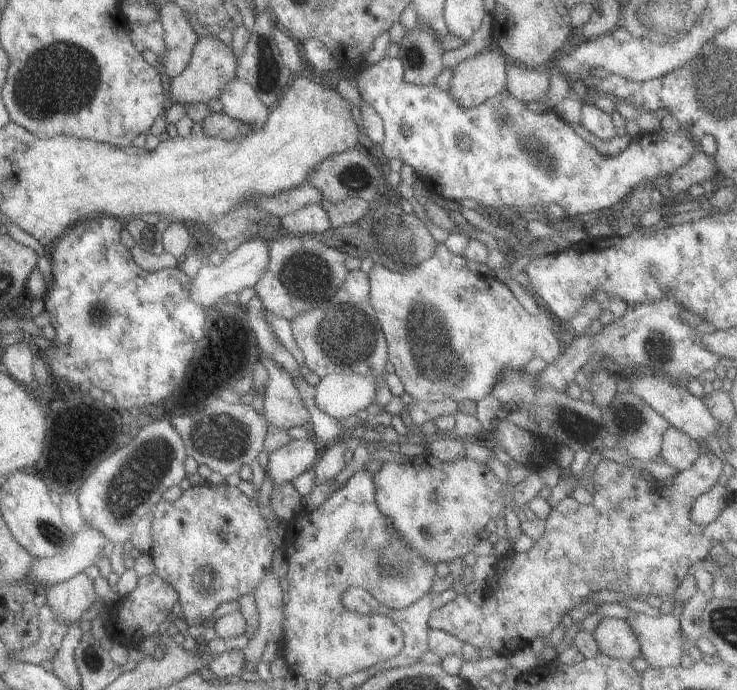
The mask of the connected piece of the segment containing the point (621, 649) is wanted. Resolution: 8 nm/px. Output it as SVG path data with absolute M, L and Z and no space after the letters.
M602 617L592 634L599 652L610 658L632 661L641 656L638 638L626 619Z

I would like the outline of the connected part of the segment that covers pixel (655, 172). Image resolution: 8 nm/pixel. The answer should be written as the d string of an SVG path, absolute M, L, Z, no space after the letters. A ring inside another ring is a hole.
M384 57L374 64L366 64L351 78L358 86L356 92L360 101L372 105L382 118L385 131L378 146L379 158L384 161L398 158L409 164L427 191L440 194L444 199L450 198L448 200L474 198L492 208L512 206L514 213L531 208L542 210L554 203L565 210L568 220L604 208L618 207L622 210L623 201L631 190L638 185L654 184L657 177L672 176L674 170L690 162L690 158L701 151L699 142L694 141L688 132L660 130L631 138L630 146L618 156L604 156L574 132L570 123L556 112L534 111L508 91L491 96L478 106L466 108L458 106L448 91L434 86L433 82L426 86L406 82L402 77L400 57ZM462 138L470 140L468 150L458 146Z

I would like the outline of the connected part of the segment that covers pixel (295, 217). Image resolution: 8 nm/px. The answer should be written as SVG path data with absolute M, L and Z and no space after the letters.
M308 204L281 218L282 232L295 235L322 234L331 228L328 213L320 204Z

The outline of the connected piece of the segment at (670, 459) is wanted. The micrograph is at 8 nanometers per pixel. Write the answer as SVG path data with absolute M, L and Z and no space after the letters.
M670 427L664 433L659 456L662 463L683 471L698 460L699 452L700 447L696 439L690 438L676 427Z

